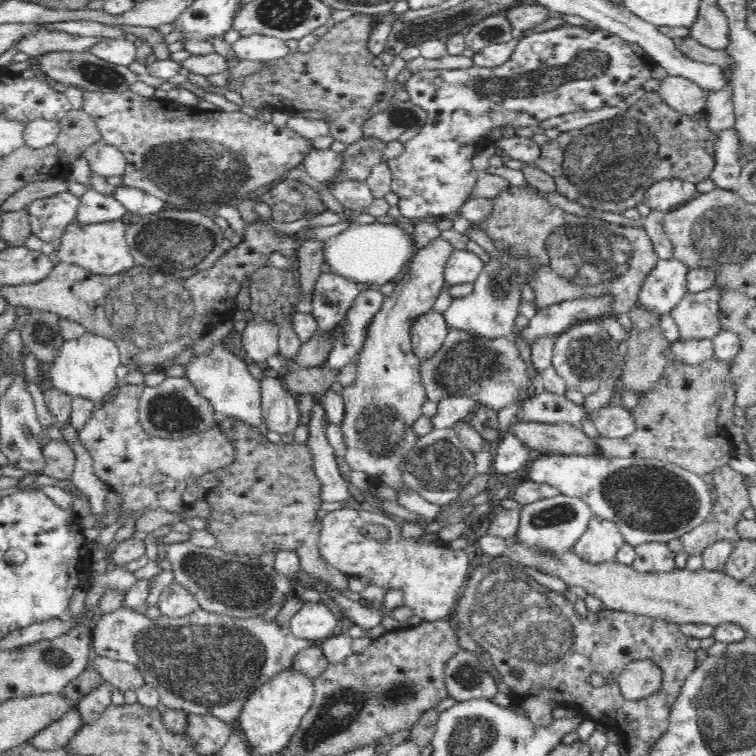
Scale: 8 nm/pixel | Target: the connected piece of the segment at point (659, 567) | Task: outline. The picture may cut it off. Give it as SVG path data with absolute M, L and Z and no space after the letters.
M645 543L635 548L636 559L633 568L638 572L662 573L677 569L675 557L677 554L668 548L667 543Z

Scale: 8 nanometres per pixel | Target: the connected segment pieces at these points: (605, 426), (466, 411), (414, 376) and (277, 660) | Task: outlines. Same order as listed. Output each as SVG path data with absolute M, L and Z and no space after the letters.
M609 404L588 414L600 436L624 438L635 431L634 416L624 407Z
M454 395L442 398L438 402L437 413L432 417L434 428L450 428L454 427L460 420L467 420L477 404L478 402L474 397Z
M442 237L437 238L434 242L430 242L426 248L420 248L415 251L412 260L408 262L408 272L404 272L404 276L402 276L402 280L400 282L395 283L395 289L390 295L386 295L384 297L384 304L382 304L382 308L380 312L372 318L370 324L367 328L366 340L364 341L362 350L359 352L359 358L357 362L357 375L355 380L342 391L343 401L345 404L345 413L343 418L343 423L341 424L341 429L344 433L344 442L346 443L346 450L343 454L341 460L344 460L348 463L348 466L352 470L358 470L360 472L365 472L368 476L368 484L378 487L382 482L386 484L386 486L390 486L390 488L394 488L396 492L400 492L402 488L404 488L405 483L402 481L402 471L401 471L401 463L404 462L406 456L409 455L409 452L414 450L414 446L417 444L419 436L416 435L416 431L414 431L414 422L422 416L422 406L424 406L424 402L426 402L427 394L425 388L422 386L421 378L420 378L420 367L419 364L421 360L414 353L412 345L411 345L411 328L414 320L418 319L418 316L426 315L426 312L430 312L434 307L436 302L436 298L440 294L440 290L442 290L442 286L445 284L445 266L452 254L454 248L452 244Z
M122 607L93 617L92 636L91 647L96 656L136 665L145 684L156 688L160 702L168 709L180 709L198 716L212 715L229 724L239 717L251 693L272 680L278 672L291 669L298 652L316 645L310 640L297 638L289 627L280 626L276 619L265 620L264 615L234 618L204 609L182 618L168 618L161 614L152 620L144 613Z

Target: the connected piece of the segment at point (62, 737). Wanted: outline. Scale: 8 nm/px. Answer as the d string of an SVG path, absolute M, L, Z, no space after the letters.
M74 708L58 722L46 726L42 732L31 738L29 743L38 750L58 750L66 746L82 726L80 713Z

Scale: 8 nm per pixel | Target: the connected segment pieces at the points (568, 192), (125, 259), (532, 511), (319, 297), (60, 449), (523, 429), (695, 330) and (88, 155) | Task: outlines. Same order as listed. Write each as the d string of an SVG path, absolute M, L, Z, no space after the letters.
M646 92L630 107L605 107L599 110L578 110L563 116L554 116L539 122L538 126L548 130L557 128L561 133L541 146L540 157L533 166L552 176L558 193L586 208L604 212L622 213L642 203L650 186L662 180L676 178L692 184L709 180L714 171L718 133L708 131L709 113L702 109L688 116L673 110L657 92Z
M122 219L99 223L78 223L74 220L62 233L61 243L55 250L59 261L77 264L94 274L112 276L121 274L135 265L130 247L125 239L125 224Z
M560 493L550 499L538 500L520 508L521 518L518 541L530 549L540 549L554 557L568 553L576 542L584 535L590 525L593 513L590 505L578 497L566 496Z
M320 273L311 296L310 312L320 331L328 333L346 317L359 295L356 282L334 273Z
M50 441L43 447L42 455L46 459L43 474L56 480L72 478L76 462L74 448L66 441Z
M514 421L508 431L513 432L533 453L601 454L595 441L585 435L582 428L577 429L573 424Z
M719 286L684 295L679 304L669 312L680 329L680 339L712 339L720 332L720 298L722 290Z
M102 138L97 143L91 144L82 156L90 164L94 174L104 176L106 179L122 176L127 166L122 152L115 146L104 142Z

